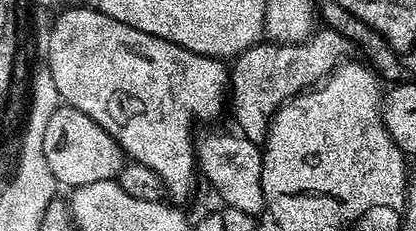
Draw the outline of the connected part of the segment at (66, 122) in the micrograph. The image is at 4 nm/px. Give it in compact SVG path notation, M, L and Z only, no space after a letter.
M60 105L45 127L44 157L53 173L56 184L67 186L67 189L93 185L97 181L115 179L118 171L125 164L123 150L116 145L113 137L101 129L85 113L66 105Z

